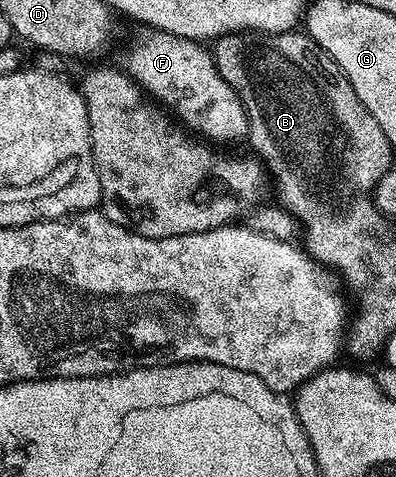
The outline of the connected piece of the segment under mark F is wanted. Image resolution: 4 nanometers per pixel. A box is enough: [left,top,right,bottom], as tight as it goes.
[125,28,248,142]

